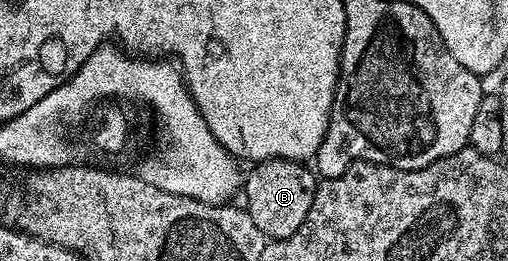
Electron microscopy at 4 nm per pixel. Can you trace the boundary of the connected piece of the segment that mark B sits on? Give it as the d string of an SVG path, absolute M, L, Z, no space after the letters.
M259 160L251 168L254 169L244 176L244 207L252 222L256 222L270 240L283 240L296 234L308 218L308 210L318 193L319 177L311 169L310 173L305 163L297 160Z

